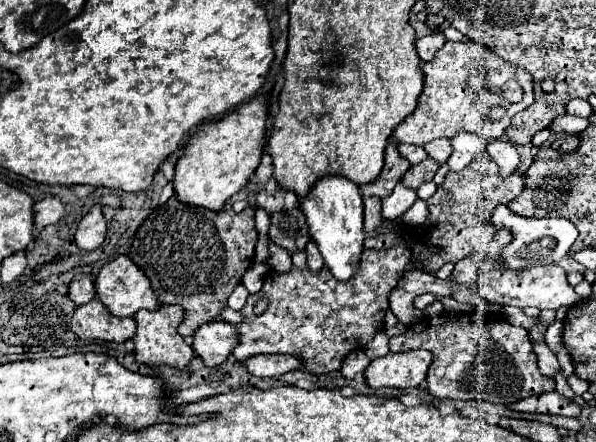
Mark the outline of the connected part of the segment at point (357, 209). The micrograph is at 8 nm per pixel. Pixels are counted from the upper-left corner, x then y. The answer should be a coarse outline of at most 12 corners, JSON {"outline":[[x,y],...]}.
{"outline":[[325,176],[301,198],[309,234],[337,280],[363,252],[359,186]]}

